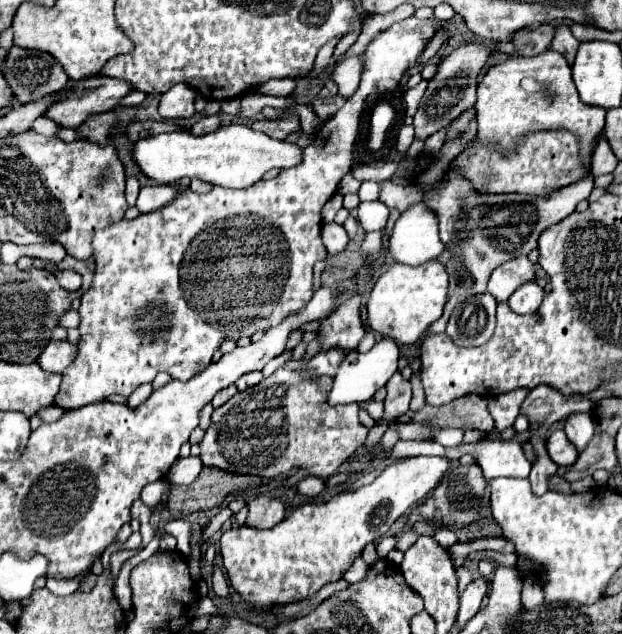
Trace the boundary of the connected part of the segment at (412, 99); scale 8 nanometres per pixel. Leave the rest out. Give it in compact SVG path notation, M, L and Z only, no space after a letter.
M422 80L418 86L414 86L414 88L408 88L406 90L406 94L404 94L404 102L405 102L405 113L407 116L413 117L418 110L418 102L420 102L420 98L422 98L422 94L424 94L424 90L426 90L426 80Z

